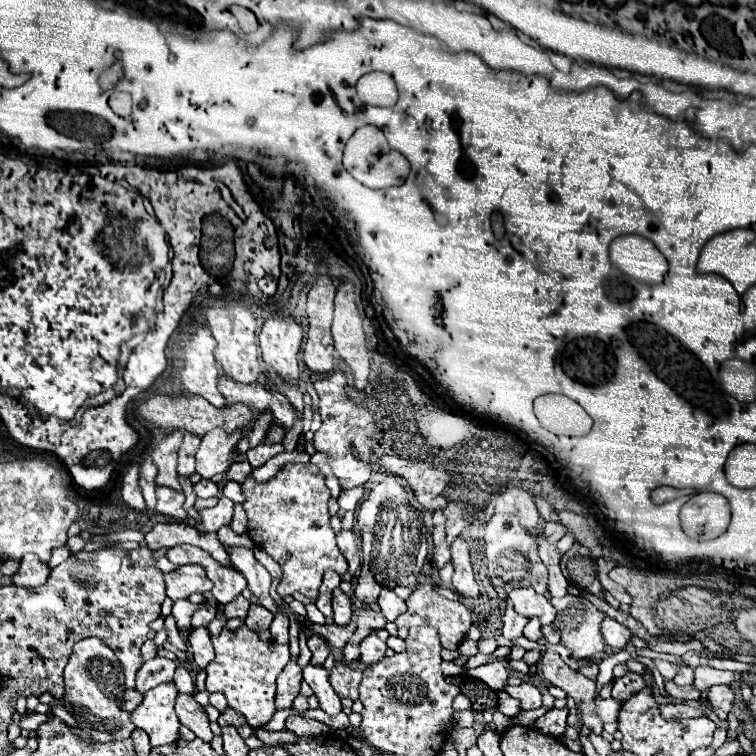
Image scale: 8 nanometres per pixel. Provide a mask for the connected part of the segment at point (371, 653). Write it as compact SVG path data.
M370 634L370 636L364 638L362 644L360 644L360 652L362 652L360 660L362 660L364 664L376 664L378 660L384 658L386 648L388 648L386 642L382 642L376 634Z

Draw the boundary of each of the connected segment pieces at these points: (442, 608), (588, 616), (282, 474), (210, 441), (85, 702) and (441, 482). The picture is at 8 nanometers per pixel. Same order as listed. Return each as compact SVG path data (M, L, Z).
M424 578L418 582L418 586L414 588L414 592L406 600L406 606L408 606L408 610L406 610L406 614L402 614L402 616L396 618L396 626L406 626L406 628L420 626L420 624L434 626L434 628L438 628L442 646L446 650L456 650L458 644L466 638L468 628L472 626L472 612L462 602L454 602L454 600L448 600L448 598L440 596L436 592L436 586L430 580L424 580Z
M562 596L550 600L558 610L554 628L562 636L562 644L572 650L574 660L586 660L606 650L606 642L600 632L600 624L606 618L590 600L584 596Z
M312 462L288 464L264 484L256 484L254 478L248 476L242 484L242 492L246 496L244 510L248 516L248 536L282 568L282 580L278 584L278 594L282 598L302 592L310 600L316 600L326 570L334 570L340 576L348 570L348 562L340 552L336 534L330 526L330 490L326 488L324 474L318 466Z
M210 430L204 434L196 450L196 472L206 480L214 474L228 472L230 464L240 460L240 456L236 456L236 446L240 440L242 432L226 434L222 430Z
M98 638L80 640L74 646L74 652L64 668L64 698L62 698L62 704L74 716L76 726L88 732L96 742L130 738L136 726L132 724L130 714L122 708L124 692L126 692L124 672L114 652Z
M384 456L382 466L388 472L398 474L402 480L410 484L416 494L416 500L428 508L438 510L446 508L446 488L452 484L452 474L446 472L444 466L428 464L428 462L414 462L404 460L400 456Z

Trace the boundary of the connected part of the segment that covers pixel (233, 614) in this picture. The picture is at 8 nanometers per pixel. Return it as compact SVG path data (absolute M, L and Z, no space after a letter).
M240 594L240 596L236 596L230 604L226 604L224 606L224 614L228 616L228 618L246 618L246 614L248 614L248 606L250 606L250 602Z

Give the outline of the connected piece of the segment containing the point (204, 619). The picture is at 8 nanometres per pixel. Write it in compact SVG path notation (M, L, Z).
M202 602L198 606L198 610L194 612L194 616L192 616L192 628L196 628L196 626L208 626L210 620L216 616L214 608L216 608L214 602Z

